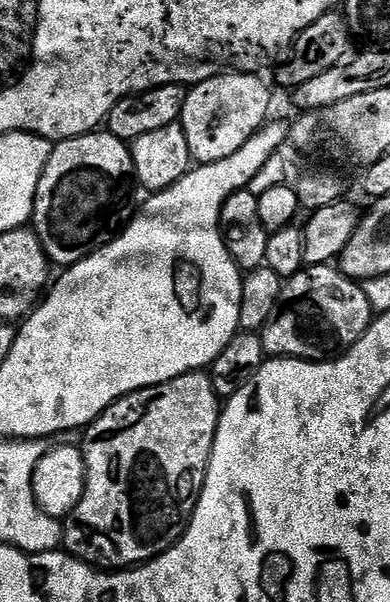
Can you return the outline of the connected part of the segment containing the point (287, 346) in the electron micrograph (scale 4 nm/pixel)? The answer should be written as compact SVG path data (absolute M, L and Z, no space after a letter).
M309 265L285 280L274 312L259 330L269 358L297 357L299 361L330 361L348 352L371 327L374 314L363 288L339 268Z

